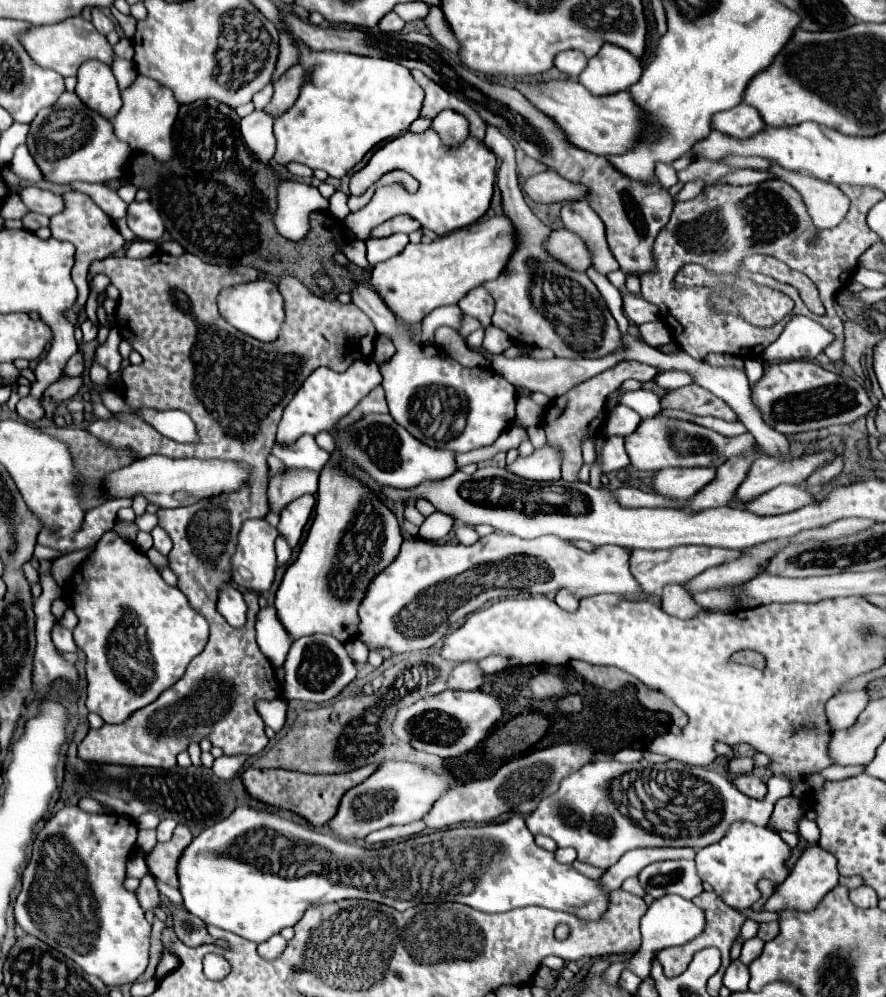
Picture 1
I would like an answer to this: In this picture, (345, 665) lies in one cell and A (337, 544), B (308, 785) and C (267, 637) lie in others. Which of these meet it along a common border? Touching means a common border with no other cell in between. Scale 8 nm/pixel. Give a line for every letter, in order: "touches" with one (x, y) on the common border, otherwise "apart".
A: touches (320, 633)
B: apart
C: touches (287, 653)

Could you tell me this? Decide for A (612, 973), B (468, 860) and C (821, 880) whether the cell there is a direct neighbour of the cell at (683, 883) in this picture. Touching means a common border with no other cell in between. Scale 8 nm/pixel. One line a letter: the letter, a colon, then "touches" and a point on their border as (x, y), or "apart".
A: touches (675, 894)
B: touches (664, 860)
C: apart

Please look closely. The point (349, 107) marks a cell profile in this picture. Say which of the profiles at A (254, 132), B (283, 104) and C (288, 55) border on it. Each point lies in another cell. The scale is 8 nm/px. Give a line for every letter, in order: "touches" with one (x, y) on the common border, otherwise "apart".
A: touches (274, 137)
B: touches (299, 90)
C: touches (296, 49)

